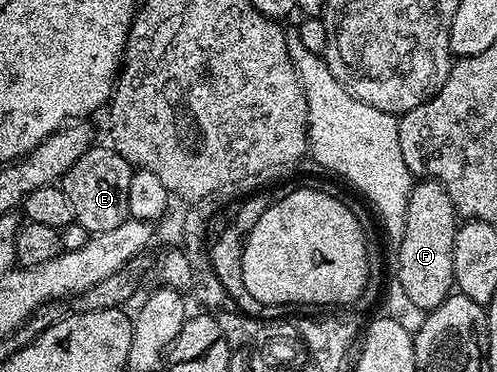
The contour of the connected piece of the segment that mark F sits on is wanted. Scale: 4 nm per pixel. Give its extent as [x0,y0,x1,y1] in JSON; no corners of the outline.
[396,179,459,310]

